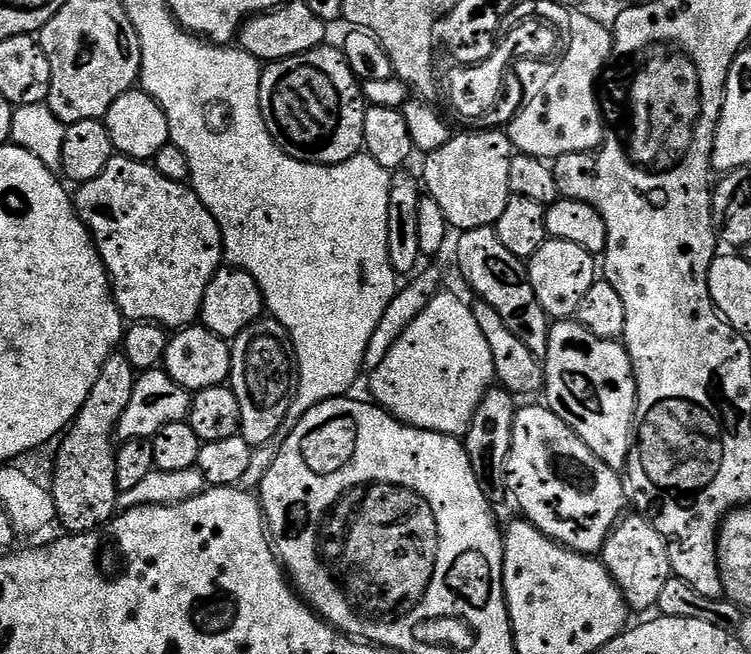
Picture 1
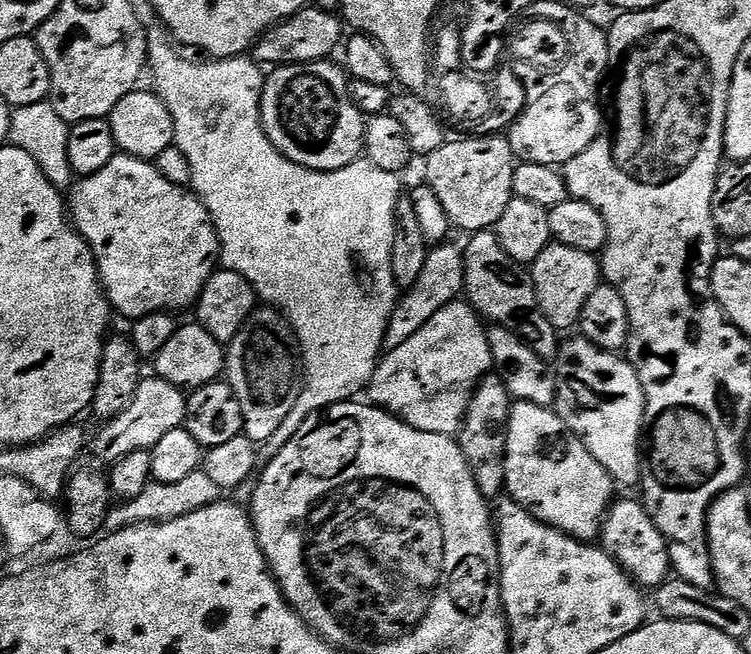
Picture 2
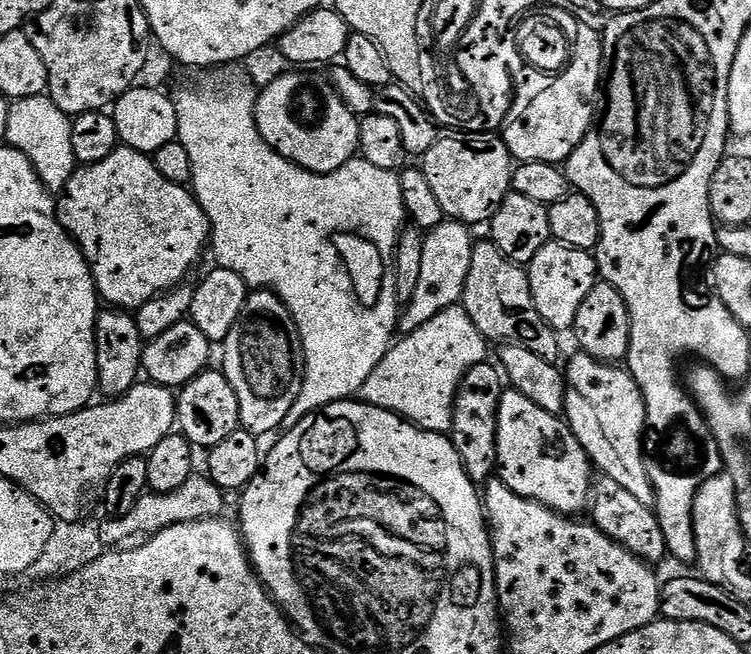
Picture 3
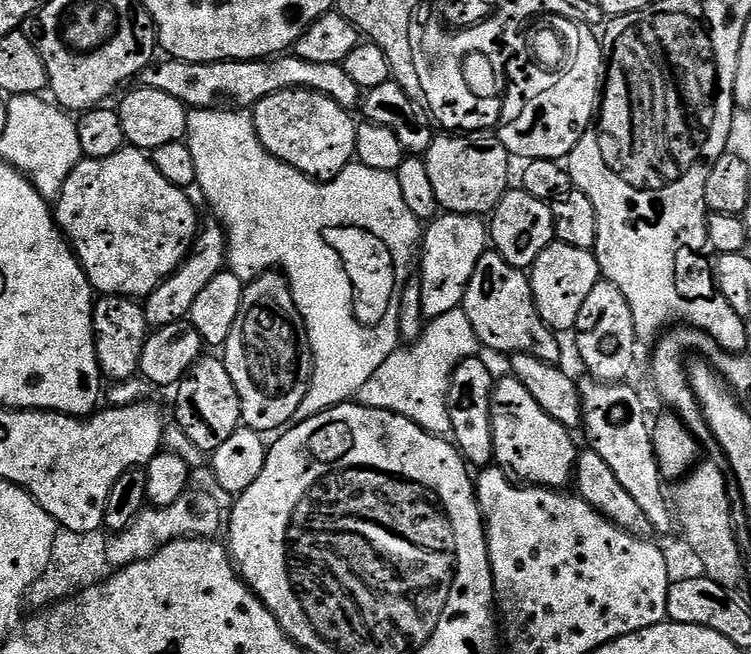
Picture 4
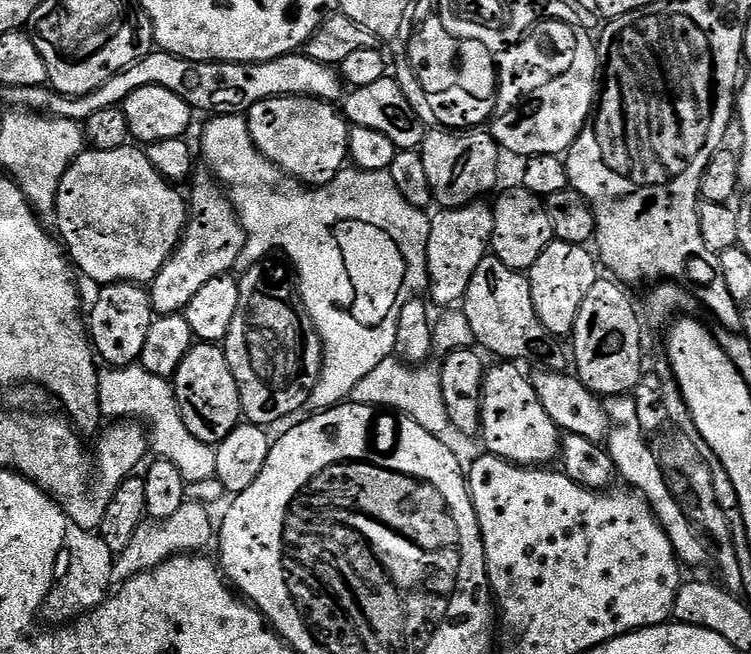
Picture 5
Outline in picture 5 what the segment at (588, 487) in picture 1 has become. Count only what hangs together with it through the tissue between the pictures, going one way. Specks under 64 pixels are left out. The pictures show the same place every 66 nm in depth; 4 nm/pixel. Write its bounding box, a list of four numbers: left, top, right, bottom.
[480,362,562,468]

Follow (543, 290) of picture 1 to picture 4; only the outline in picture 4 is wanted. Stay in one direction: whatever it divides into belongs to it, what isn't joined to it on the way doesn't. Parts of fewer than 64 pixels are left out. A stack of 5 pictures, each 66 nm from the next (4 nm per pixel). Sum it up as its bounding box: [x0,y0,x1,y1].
[530,242,601,334]

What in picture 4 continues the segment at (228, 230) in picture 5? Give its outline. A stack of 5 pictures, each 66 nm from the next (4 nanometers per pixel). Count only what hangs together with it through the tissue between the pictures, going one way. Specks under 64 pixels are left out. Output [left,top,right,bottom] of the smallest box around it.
[143,223,228,330]

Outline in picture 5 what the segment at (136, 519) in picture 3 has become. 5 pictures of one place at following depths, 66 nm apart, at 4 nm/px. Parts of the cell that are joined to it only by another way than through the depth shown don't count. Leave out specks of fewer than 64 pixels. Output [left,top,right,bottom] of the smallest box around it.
[112,498,214,586]

